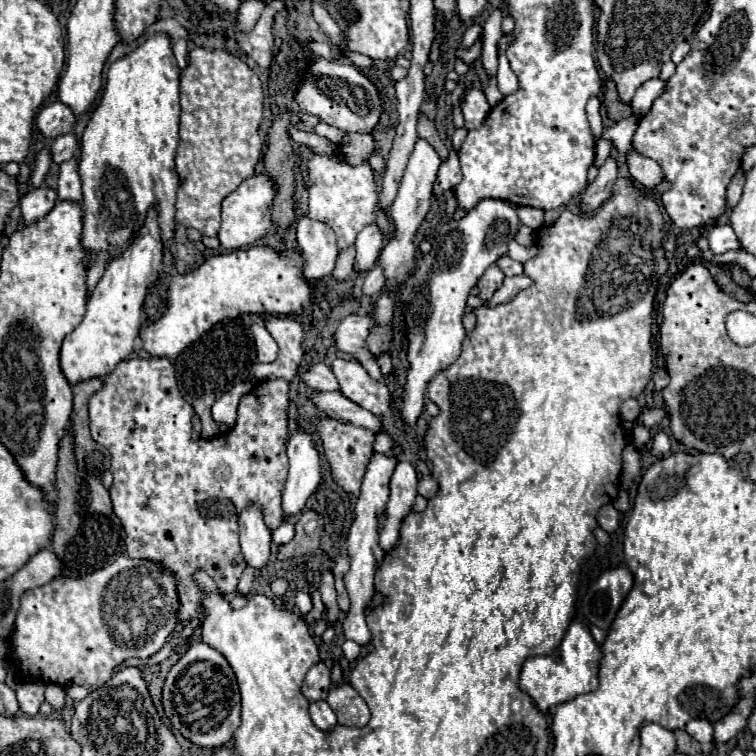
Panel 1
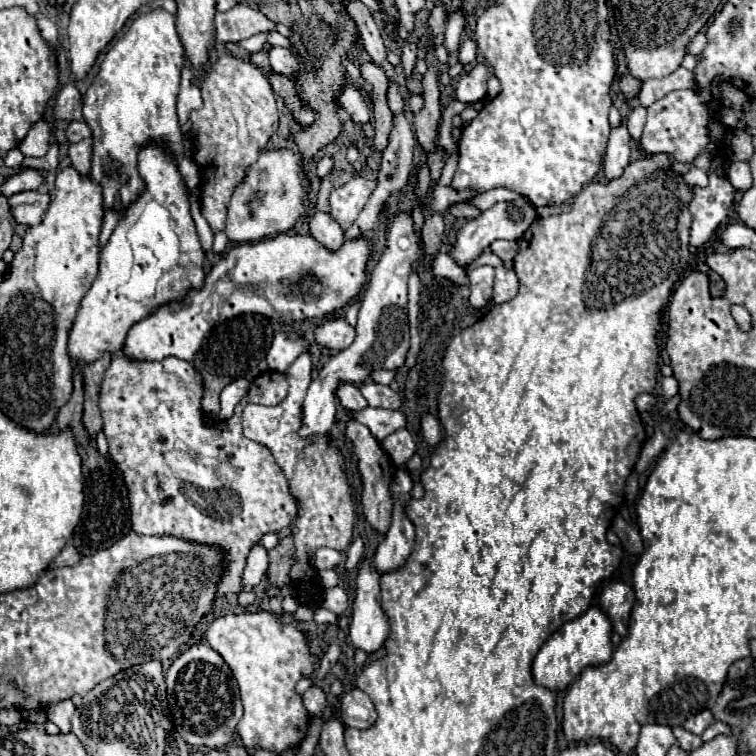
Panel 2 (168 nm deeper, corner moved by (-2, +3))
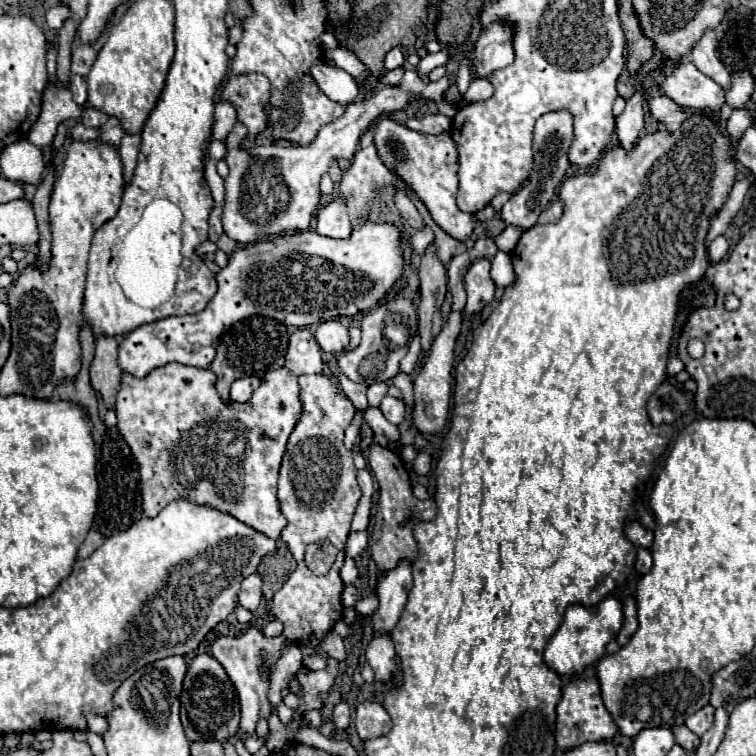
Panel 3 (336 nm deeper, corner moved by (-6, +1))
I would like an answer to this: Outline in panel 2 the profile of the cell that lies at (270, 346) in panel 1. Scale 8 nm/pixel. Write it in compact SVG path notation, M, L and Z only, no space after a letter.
M276 333L274 335L274 341L272 341L272 347L266 355L266 361L270 365L272 371L280 371L284 373L302 353L310 351L310 343L308 339L288 339L284 333Z

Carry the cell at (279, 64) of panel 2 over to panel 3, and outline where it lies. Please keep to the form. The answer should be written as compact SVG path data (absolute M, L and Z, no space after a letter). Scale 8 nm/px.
M316 63L314 67L310 67L310 75L314 77L314 81L318 83L320 91L324 95L328 95L332 101L348 105L358 97L358 85L354 81L352 75L348 75L346 71L328 65L328 63Z

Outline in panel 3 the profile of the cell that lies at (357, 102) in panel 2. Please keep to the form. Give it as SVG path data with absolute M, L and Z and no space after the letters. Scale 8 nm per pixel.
M380 117L374 123L374 145L378 149L378 155L390 167L392 171L402 177L406 185L410 185L416 195L426 203L428 211L432 213L434 221L454 239L466 241L476 225L476 217L462 213L456 207L456 191L458 191L458 153L452 137L448 133L440 135L422 135L418 131L406 129L400 123L394 123L392 119Z

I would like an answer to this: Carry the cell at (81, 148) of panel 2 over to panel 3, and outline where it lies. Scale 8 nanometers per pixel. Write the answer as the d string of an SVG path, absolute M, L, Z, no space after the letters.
M110 117L110 119L100 127L98 139L102 139L102 143L110 143L112 147L118 147L118 145L120 145L120 139L124 137L122 133L124 133L124 131L120 129L120 121L118 121L116 117Z

